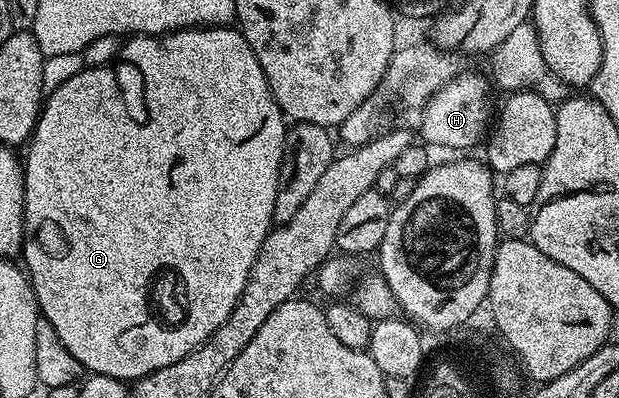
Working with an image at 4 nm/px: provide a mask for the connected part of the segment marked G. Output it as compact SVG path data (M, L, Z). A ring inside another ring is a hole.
M202 26L199 28L181 28L178 32L166 32L164 36L142 36L133 34L122 43L121 55L112 64L103 68L82 67L82 72L77 72L74 76L69 76L53 93L48 93L41 109L41 115L37 117L37 125L33 127L33 134L27 141L29 153L23 156L23 171L25 173L25 197L23 198L23 214L25 215L25 239L21 245L20 255L25 256L24 271L27 273L30 284L33 285L33 298L37 302L40 315L45 316L50 322L50 328L55 334L59 334L59 339L63 346L71 352L82 364L86 373L94 376L110 376L116 380L126 382L136 382L142 380L147 374L155 370L163 370L163 366L171 366L179 362L179 358L187 358L203 342L210 340L227 322L231 310L239 302L243 290L249 281L251 266L255 266L255 258L259 254L259 246L267 238L267 234L274 227L275 221L273 211L275 210L275 198L277 197L277 187L279 186L279 174L281 173L281 159L285 149L285 133L287 131L287 117L275 102L271 94L271 86L263 74L263 66L259 66L259 58L255 58L255 50L247 46L243 34L233 26ZM172 284L189 284L189 316L181 317L181 311L185 304L181 301L181 296L173 292Z

